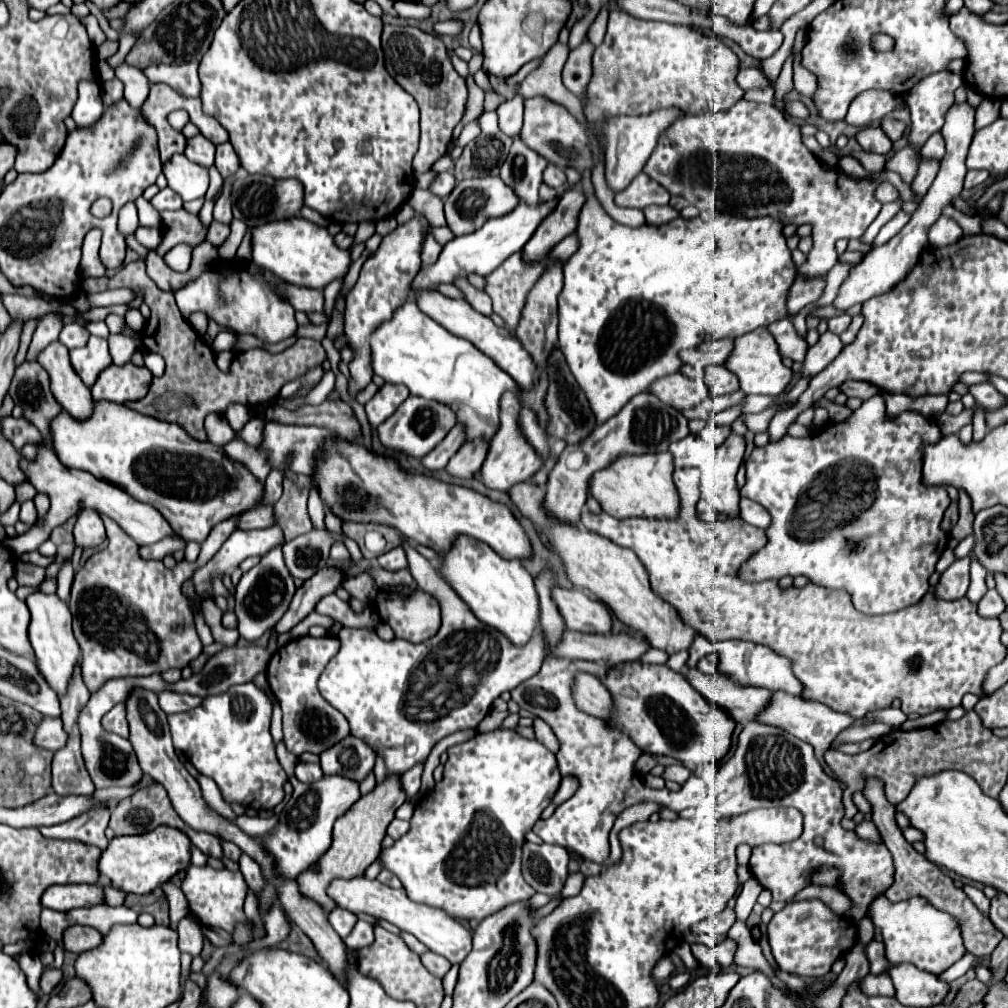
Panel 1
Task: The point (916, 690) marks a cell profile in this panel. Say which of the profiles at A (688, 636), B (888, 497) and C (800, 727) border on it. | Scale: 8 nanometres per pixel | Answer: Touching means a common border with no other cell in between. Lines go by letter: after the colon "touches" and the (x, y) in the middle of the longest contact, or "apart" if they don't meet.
A: touches (647, 574)
B: touches (858, 610)
C: touches (832, 708)

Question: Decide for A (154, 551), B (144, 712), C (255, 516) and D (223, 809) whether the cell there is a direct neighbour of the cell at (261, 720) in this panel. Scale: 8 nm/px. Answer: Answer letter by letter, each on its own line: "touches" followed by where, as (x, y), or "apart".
A: apart
B: touches (170, 732)
C: apart
D: touches (217, 786)

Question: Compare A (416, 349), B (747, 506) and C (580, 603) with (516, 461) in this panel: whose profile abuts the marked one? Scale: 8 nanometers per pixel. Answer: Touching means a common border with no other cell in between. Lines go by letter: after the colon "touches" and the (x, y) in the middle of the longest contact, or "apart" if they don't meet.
A: touches (500, 410)
B: apart
C: apart

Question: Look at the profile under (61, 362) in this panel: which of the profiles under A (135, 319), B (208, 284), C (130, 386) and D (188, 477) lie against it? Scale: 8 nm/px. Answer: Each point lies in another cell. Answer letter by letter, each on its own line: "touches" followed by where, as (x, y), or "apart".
A: apart
B: apart
C: touches (91, 395)
D: touches (80, 420)

